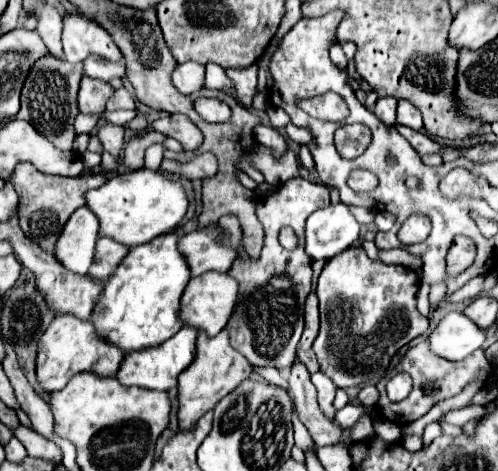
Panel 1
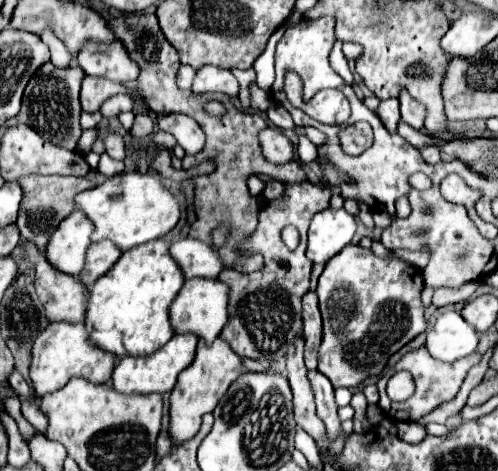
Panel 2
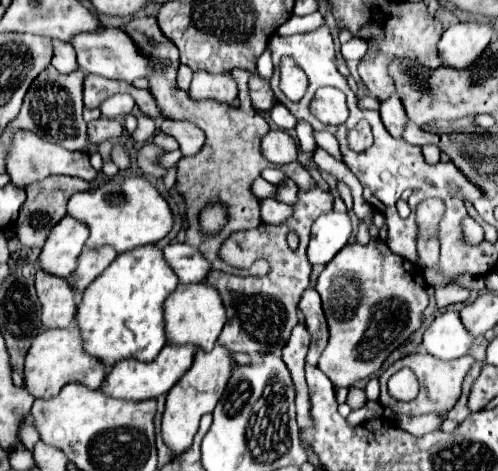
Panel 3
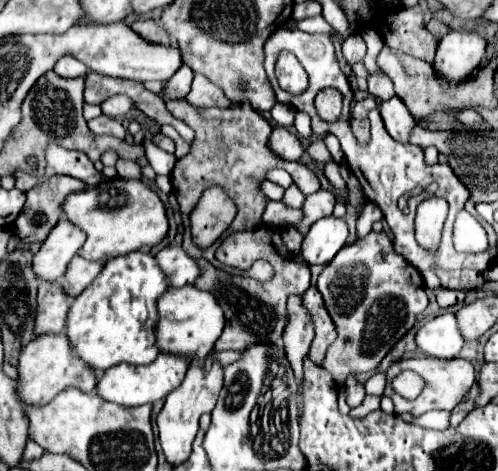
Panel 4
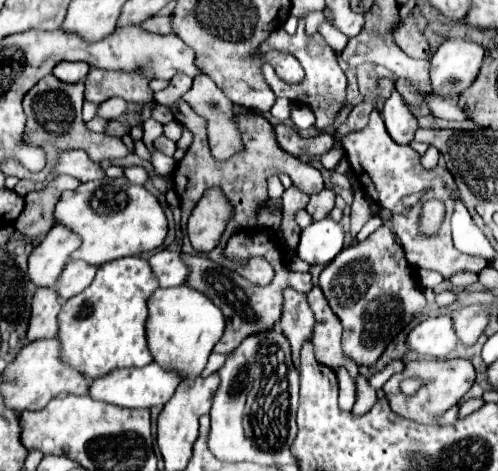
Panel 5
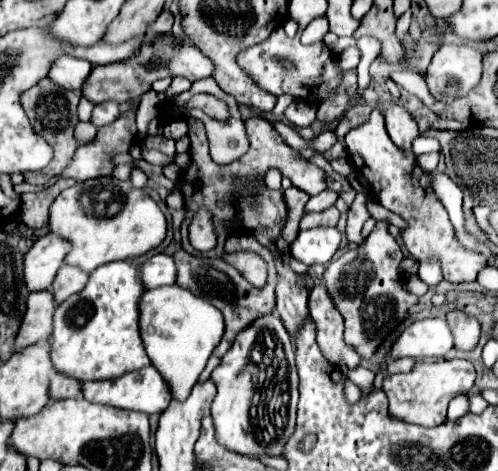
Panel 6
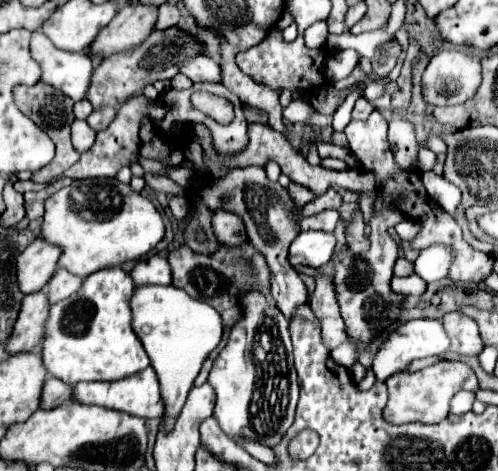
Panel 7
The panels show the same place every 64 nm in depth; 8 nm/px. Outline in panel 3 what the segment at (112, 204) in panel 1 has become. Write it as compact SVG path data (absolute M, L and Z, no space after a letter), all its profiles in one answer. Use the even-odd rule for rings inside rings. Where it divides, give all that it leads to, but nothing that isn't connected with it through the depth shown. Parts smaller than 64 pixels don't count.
M116 174L86 192L76 192L68 202L68 216L74 216L88 226L90 238L86 240L86 248L96 250L102 246L112 246L118 254L138 246L156 244L172 228L170 206L162 194L138 174Z

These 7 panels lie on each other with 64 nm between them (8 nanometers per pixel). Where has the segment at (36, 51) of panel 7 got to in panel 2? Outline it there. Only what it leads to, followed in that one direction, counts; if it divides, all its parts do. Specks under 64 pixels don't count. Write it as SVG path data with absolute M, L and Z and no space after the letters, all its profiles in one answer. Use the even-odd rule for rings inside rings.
M44 30L42 34L40 34L40 38L48 44L48 48L50 48L50 52L52 52L52 64L56 66L56 68L68 68L70 64L72 64L72 54L66 50L66 46L52 34L52 32L48 32L48 30Z

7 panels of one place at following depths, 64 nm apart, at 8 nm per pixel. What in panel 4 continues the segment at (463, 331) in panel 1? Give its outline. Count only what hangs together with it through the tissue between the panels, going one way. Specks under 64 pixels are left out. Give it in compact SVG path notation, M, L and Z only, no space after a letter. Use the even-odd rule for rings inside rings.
M446 312L428 320L416 332L414 340L418 350L434 358L456 358L460 348L466 342L458 330L456 316L452 312Z

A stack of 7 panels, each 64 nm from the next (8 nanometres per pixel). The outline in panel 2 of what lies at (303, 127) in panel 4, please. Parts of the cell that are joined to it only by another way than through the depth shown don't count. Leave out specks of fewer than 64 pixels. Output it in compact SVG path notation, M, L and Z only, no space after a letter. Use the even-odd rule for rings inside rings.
M300 136L298 156L300 156L302 162L314 162L314 160L318 158L318 148L316 148L316 144L312 144L306 136Z

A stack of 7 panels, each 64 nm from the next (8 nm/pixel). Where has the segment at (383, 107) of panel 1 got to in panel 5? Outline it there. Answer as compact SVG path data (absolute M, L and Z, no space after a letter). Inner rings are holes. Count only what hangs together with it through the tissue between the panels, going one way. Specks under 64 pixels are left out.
M392 88L392 96L384 102L382 118L386 122L386 130L398 144L410 144L414 140L414 132L418 130L418 122L410 112L408 104L404 104L402 96Z

